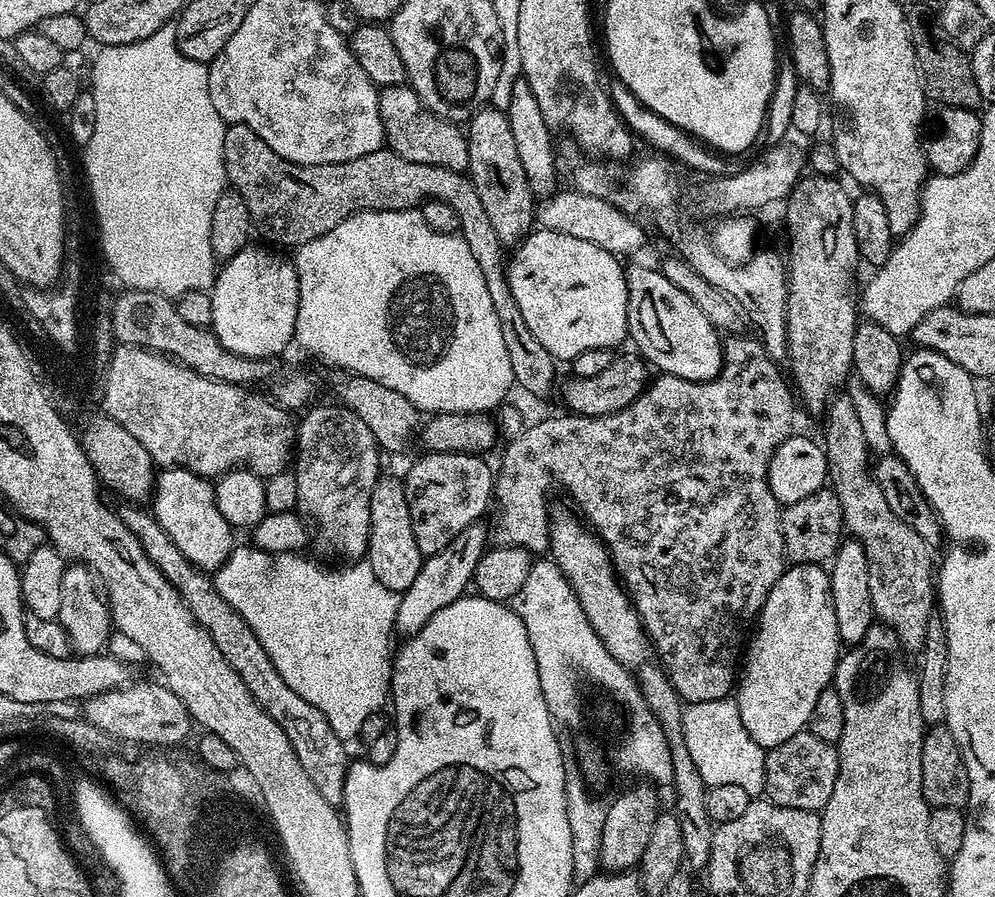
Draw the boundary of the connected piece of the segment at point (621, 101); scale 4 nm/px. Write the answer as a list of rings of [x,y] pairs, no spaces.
[[[610,68],[610,95],[612,103],[616,105],[617,112],[624,118],[625,124],[637,137],[645,136],[656,148],[661,148],[665,152],[665,157],[673,156],[676,160],[681,160],[688,168],[693,168],[696,172],[705,172],[705,177],[734,176],[741,169],[747,167],[752,161],[756,160],[758,150],[764,150],[769,147],[770,125],[776,118],[778,104],[780,100],[777,91],[764,100],[764,116],[760,116],[760,128],[756,128],[757,136],[752,136],[752,144],[746,146],[746,150],[740,148],[724,148],[720,144],[709,142],[708,136],[700,136],[700,132],[692,132],[692,128],[684,128],[684,124],[676,124],[676,120],[668,120],[664,112],[656,112],[656,108],[647,108],[640,101],[640,92],[620,76],[620,68]]]

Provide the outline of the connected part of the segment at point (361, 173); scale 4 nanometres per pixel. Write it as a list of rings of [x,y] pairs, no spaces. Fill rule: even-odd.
[[[229,124],[224,130],[222,142],[222,162],[224,163],[225,181],[238,194],[242,194],[242,202],[246,202],[246,210],[250,210],[252,223],[273,245],[285,244],[289,250],[295,250],[301,244],[314,238],[322,238],[334,226],[346,222],[359,212],[406,212],[416,210],[426,200],[446,202],[458,214],[460,228],[466,246],[470,246],[470,254],[478,262],[482,270],[482,278],[486,278],[486,290],[490,290],[490,302],[494,302],[494,314],[498,314],[498,326],[502,326],[502,338],[506,342],[506,354],[510,354],[510,370],[512,379],[520,384],[532,396],[548,396],[552,392],[552,383],[556,380],[557,361],[530,334],[530,326],[526,326],[526,318],[522,318],[522,310],[518,310],[518,302],[514,302],[514,294],[510,290],[508,269],[506,267],[506,246],[498,238],[494,226],[490,222],[490,214],[486,214],[482,206],[482,198],[478,198],[478,190],[474,190],[471,176],[463,172],[446,170],[442,166],[426,166],[422,162],[406,162],[402,154],[394,154],[391,148],[379,148],[374,154],[362,154],[362,158],[350,158],[350,162],[334,162],[333,164],[295,164],[270,150],[254,130],[245,124]]]

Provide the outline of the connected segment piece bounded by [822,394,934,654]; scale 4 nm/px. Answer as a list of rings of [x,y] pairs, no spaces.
[[[833,396],[822,419],[828,480],[832,491],[838,494],[838,502],[842,502],[845,529],[866,550],[875,619],[894,630],[901,648],[919,653],[924,646],[926,626],[934,614],[934,560],[932,564],[930,546],[886,503],[886,494],[882,494],[870,460],[868,464],[870,451],[850,396]]]

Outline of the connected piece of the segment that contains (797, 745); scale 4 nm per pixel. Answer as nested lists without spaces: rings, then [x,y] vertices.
[[[805,730],[794,734],[794,738],[786,738],[786,742],[767,749],[764,765],[764,792],[767,799],[778,806],[794,810],[820,812],[826,806],[826,802],[830,802],[830,793],[834,791],[840,753],[837,745],[822,742],[822,738],[814,738],[812,732]]]

